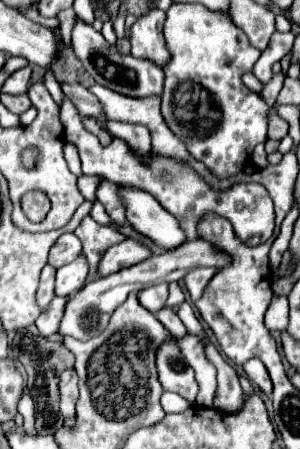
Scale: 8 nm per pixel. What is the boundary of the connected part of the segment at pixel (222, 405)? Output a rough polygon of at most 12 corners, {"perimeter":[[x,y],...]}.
{"perimeter":[[200,336],[206,358],[216,368],[212,408],[234,412],[244,404],[236,370]]}

